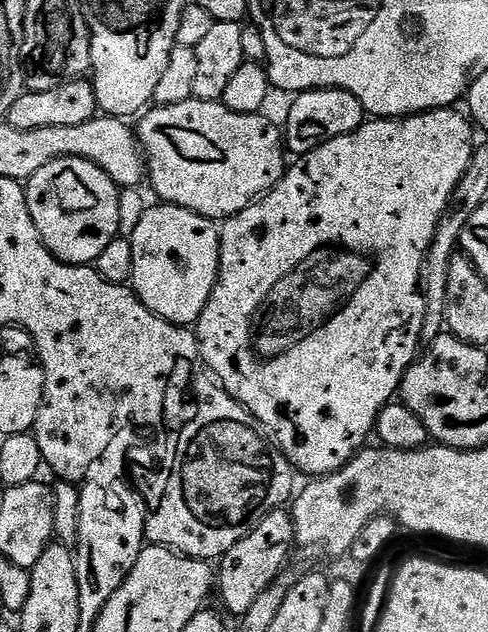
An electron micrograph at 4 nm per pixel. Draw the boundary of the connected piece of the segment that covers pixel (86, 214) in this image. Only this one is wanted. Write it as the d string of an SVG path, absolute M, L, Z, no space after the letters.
M60 158L51 164L47 164L43 168L39 168L39 172L35 172L35 176L31 176L27 180L25 186L25 195L27 196L27 208L31 212L31 220L35 220L35 228L39 232L42 242L44 242L47 249L52 252L57 258L63 262L71 262L75 266L83 266L86 264L96 263L99 252L103 252L103 248L107 248L107 244L111 244L113 238L118 237L121 226L121 198L119 195L118 186L107 176L107 172L103 172L95 164L91 164L82 158Z

